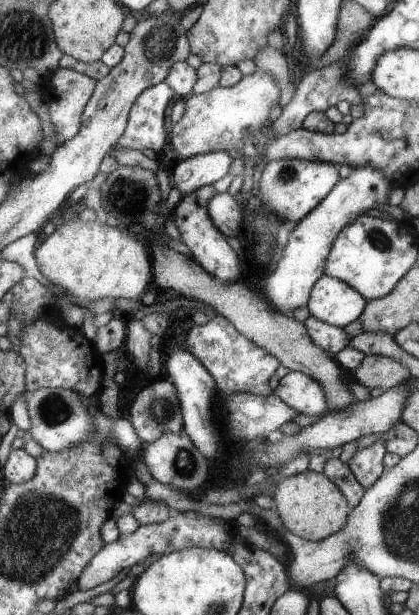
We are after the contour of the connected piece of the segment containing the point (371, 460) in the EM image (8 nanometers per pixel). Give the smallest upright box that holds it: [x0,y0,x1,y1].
[348,433,387,489]

